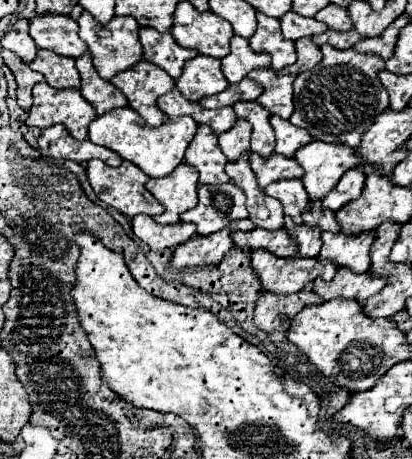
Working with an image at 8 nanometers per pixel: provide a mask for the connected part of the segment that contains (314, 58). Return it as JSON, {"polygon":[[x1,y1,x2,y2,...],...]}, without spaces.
{"polygon":[[303,38,295,42,295,50,297,50,297,62,293,66,283,68,279,74,301,74,305,70,311,70,313,66,317,66,321,62,321,50,313,44,311,38]]}

